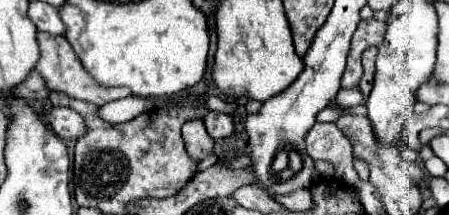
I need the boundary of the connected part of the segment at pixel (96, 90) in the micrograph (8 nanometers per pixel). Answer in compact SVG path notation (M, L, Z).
M37 31L37 43L39 43L39 49L41 49L41 57L35 65L35 71L39 71L39 75L45 79L45 87L49 91L59 91L59 93L65 93L73 99L81 99L81 101L95 103L95 105L105 105L109 101L131 95L131 91L127 87L101 87L101 85L97 85L89 77L89 73L85 73L85 69L81 69L81 63L77 61L77 55L73 53L73 49L65 41L65 37Z

